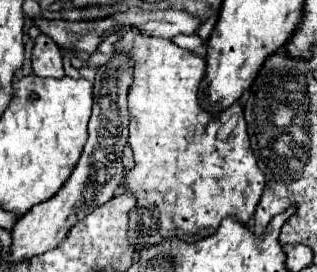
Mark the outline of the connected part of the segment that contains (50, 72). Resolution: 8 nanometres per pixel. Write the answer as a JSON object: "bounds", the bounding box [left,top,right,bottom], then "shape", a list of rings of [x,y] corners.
{"bounds":[32,36,62,78],"shape":[[[38,36],[34,50],[32,50],[32,68],[34,74],[46,76],[46,78],[62,78],[62,54],[60,48],[48,38],[48,36]]]}

